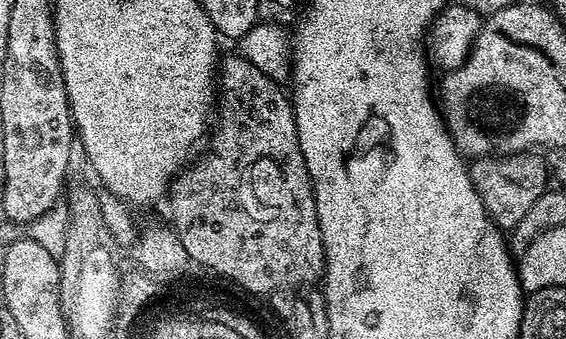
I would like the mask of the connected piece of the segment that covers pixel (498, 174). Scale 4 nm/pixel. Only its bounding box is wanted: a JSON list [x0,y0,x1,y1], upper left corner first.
[470,153,550,231]

